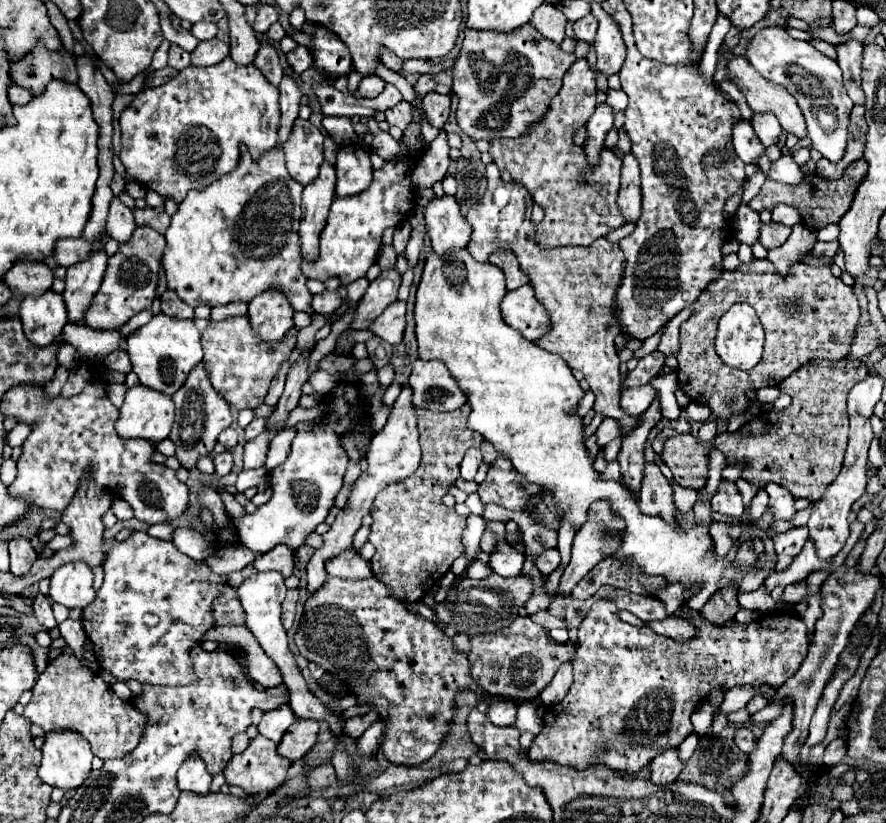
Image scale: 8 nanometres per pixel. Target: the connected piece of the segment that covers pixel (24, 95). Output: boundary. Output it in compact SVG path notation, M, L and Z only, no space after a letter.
M12 84L10 88L8 88L8 98L10 98L10 102L12 104L28 104L32 98L34 98L34 94L32 92L28 92L26 88L22 88L22 86L18 86L18 84Z

